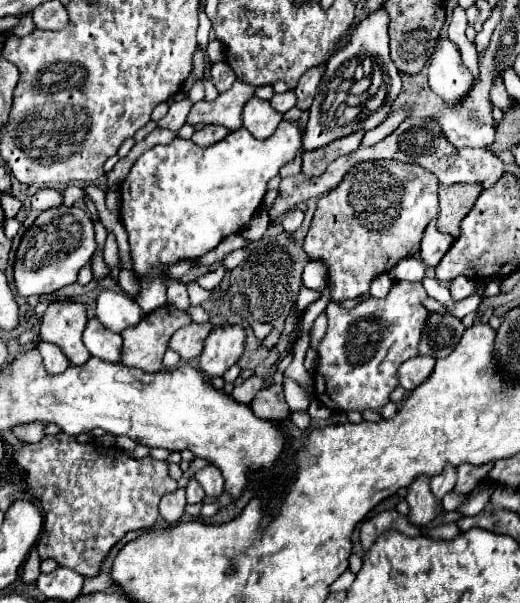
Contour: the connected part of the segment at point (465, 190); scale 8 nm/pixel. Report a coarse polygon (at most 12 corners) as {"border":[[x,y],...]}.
{"border":[[480,184],[440,186],[436,228],[458,236]]}

